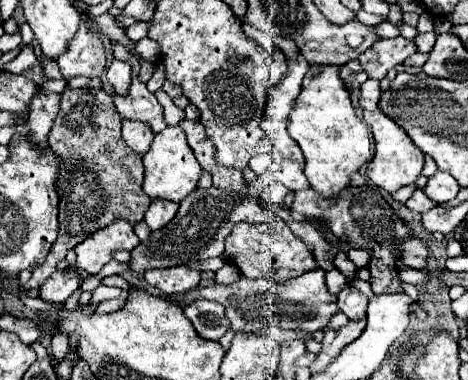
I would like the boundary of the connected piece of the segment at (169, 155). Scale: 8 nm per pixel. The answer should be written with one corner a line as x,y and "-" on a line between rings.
179,125
175,127
165,127
159,131
151,143
151,149
143,155
143,165
145,165
145,181
143,181
143,191
151,199
167,199
179,203
183,197
187,197
199,181
201,175
201,165
197,163
191,147
185,141
185,133

